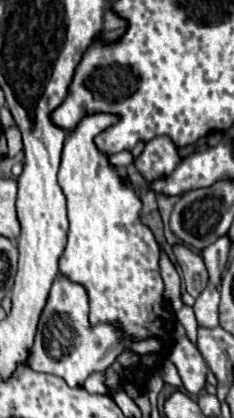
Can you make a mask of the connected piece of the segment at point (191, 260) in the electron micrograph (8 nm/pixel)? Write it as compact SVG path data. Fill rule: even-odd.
M177 243L173 245L173 255L181 265L183 271L183 279L185 279L185 291L193 297L199 297L199 293L205 289L209 275L207 275L207 267L201 259L201 255L197 255L195 251L187 249L185 245Z

